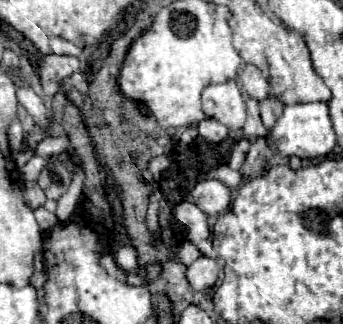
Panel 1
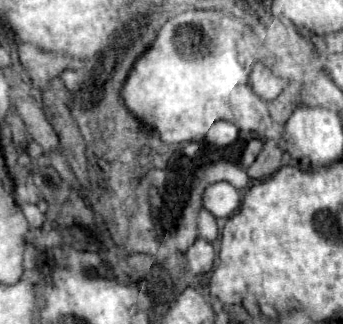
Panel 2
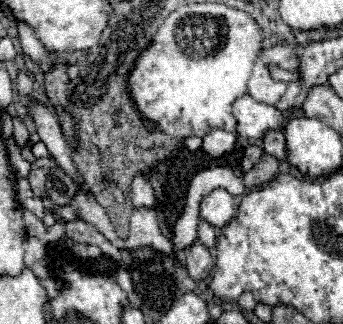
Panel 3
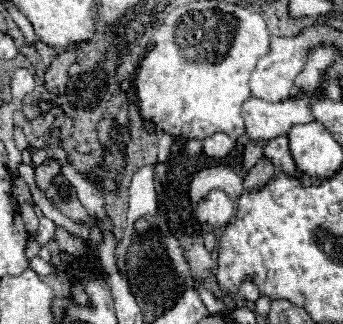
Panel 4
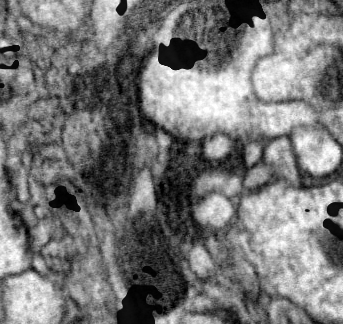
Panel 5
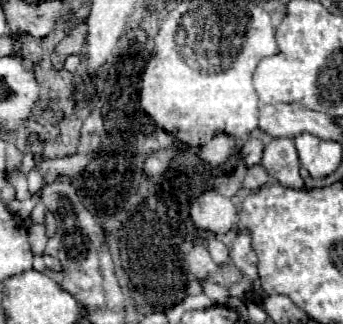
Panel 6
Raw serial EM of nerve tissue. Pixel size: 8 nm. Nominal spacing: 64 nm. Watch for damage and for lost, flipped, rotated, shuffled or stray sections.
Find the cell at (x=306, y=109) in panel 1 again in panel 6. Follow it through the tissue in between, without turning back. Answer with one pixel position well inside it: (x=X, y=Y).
(x=319, y=158)

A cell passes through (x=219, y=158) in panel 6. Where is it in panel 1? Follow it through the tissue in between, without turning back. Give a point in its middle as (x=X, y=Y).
(x=211, y=130)

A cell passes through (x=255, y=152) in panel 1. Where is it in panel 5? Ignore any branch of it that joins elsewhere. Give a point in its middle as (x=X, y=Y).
(x=260, y=176)

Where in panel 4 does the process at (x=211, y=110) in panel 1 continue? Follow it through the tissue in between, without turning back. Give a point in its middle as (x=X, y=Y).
(x=265, y=122)

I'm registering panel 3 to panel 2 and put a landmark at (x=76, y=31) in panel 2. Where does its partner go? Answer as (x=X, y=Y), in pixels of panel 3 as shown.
(x=79, y=24)

